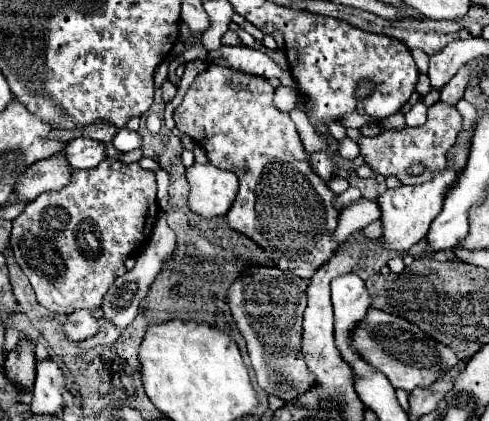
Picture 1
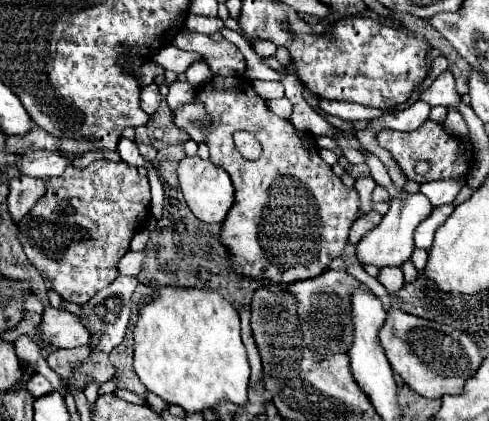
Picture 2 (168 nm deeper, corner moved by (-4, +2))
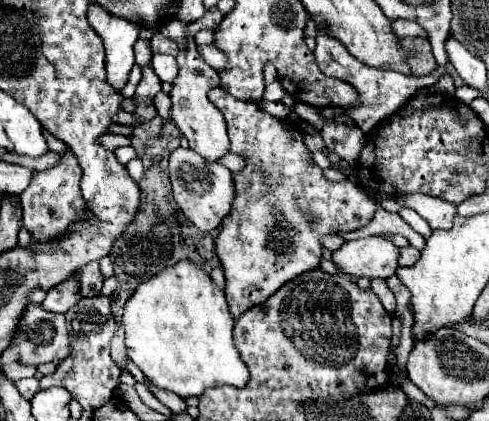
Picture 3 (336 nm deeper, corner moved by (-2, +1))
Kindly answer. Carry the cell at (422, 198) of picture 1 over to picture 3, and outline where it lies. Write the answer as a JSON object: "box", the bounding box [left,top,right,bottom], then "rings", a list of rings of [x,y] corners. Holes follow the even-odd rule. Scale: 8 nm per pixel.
{"box":[332,236,398,278],"rings":[[[380,236],[344,242],[332,252],[338,272],[350,278],[390,278],[398,268],[398,248]]]}

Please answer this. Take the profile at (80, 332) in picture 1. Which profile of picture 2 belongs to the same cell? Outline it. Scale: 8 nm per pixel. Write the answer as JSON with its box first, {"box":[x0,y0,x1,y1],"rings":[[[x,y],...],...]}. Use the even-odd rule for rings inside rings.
{"box":[38,309,90,349],"rings":[[[46,309],[42,313],[42,323],[38,327],[40,339],[54,345],[74,349],[90,343],[90,333],[78,315],[62,309]]]}

